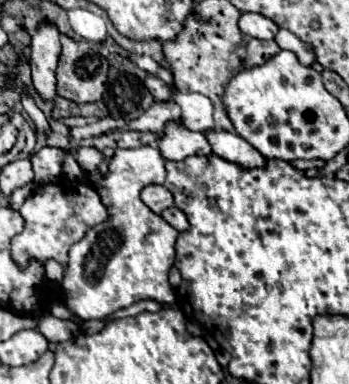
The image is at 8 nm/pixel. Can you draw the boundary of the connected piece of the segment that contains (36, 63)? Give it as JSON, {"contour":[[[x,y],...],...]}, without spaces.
{"contour":[[[41,22],[31,36],[29,66],[33,72],[33,84],[45,100],[53,100],[55,92],[55,68],[61,52],[59,30],[51,22]]]}

